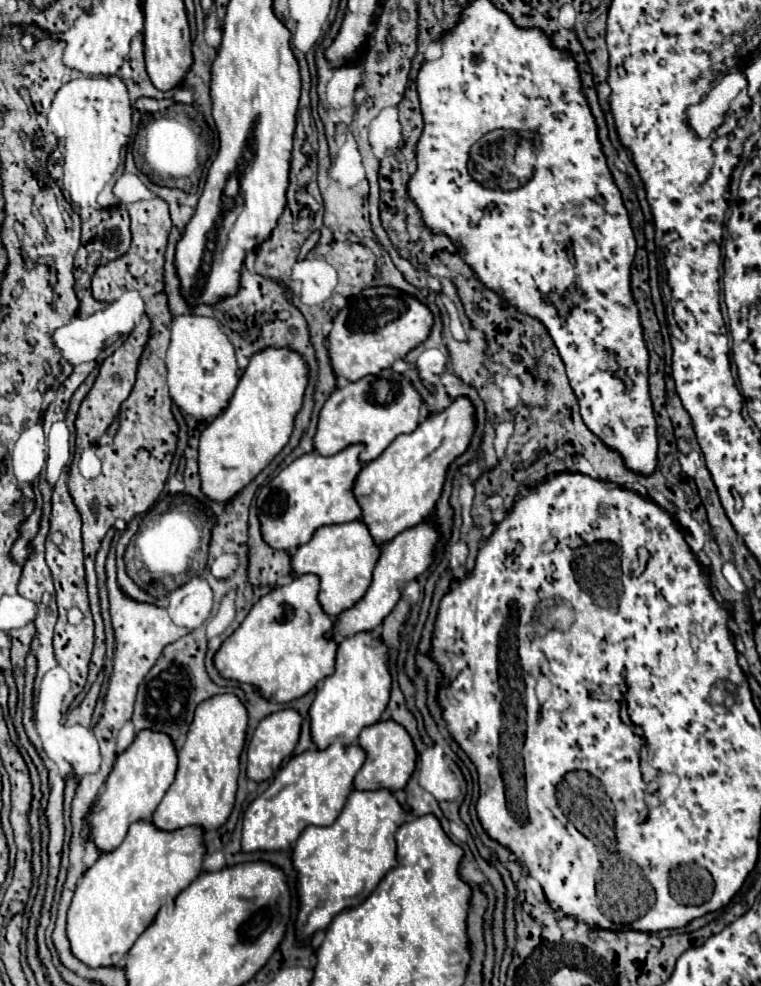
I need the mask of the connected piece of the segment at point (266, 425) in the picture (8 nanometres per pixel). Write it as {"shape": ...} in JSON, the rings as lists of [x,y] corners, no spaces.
{"shape":[[[266,348],[252,356],[250,366],[246,368],[240,384],[228,404],[228,408],[200,434],[200,456],[198,456],[198,474],[202,494],[218,504],[228,504],[238,492],[242,492],[288,444],[292,434],[294,416],[302,406],[302,396],[308,384],[308,368],[300,354],[286,348]]]}

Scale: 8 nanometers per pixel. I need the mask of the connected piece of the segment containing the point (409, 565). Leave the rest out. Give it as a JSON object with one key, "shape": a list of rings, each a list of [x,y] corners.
{"shape":[[[422,522],[414,528],[398,534],[388,544],[384,544],[366,594],[352,608],[348,608],[340,616],[336,616],[334,626],[326,632],[326,636],[328,638],[348,638],[358,632],[372,632],[374,628],[378,628],[382,624],[382,620],[392,612],[396,602],[400,600],[400,594],[402,594],[406,582],[418,578],[422,572],[428,570],[428,566],[432,564],[432,554],[434,554],[436,542],[438,542],[436,526],[432,526],[430,522]]]}

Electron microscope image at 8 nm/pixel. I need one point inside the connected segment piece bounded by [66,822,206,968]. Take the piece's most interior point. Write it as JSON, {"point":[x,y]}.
{"point":[118,898]}

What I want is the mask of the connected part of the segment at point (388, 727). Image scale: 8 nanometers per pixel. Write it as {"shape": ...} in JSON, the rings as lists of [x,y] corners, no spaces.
{"shape":[[[386,720],[386,722],[364,728],[360,732],[358,746],[366,752],[366,762],[354,778],[354,788],[360,788],[360,790],[384,788],[390,792],[398,792],[406,786],[406,782],[412,776],[414,766],[416,766],[416,750],[414,750],[412,738],[400,724],[396,724],[394,720]]]}

